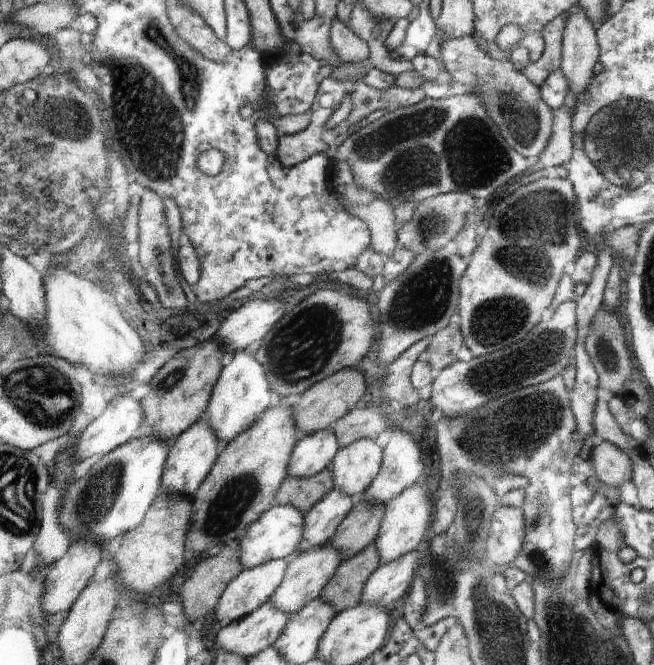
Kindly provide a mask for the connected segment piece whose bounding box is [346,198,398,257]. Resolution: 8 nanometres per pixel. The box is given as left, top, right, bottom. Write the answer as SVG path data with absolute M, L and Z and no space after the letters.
M378 198L372 204L366 206L347 206L350 215L355 215L367 223L371 232L372 250L384 257L390 256L390 252L397 248L396 218L394 217L394 207L390 202Z

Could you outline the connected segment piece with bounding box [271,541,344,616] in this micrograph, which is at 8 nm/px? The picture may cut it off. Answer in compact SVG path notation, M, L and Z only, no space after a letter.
M331 541L327 546L318 546L314 550L302 552L292 562L287 563L282 582L271 596L271 603L288 616L294 612L299 613L304 606L308 605L308 602L320 597L328 582L335 577L336 570L339 569L343 560L342 552L338 552L336 546L332 546Z

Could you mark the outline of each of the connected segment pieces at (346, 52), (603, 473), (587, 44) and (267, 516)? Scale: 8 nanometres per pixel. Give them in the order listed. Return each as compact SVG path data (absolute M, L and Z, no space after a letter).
M334 18L329 31L332 50L341 62L362 62L370 57L368 46L352 32L349 26Z
M602 442L588 452L588 459L596 478L606 486L620 488L632 478L632 460L614 444Z
M576 5L566 16L560 62L560 70L568 80L568 90L576 97L588 88L599 64L595 26L578 7Z
M272 505L239 541L243 568L254 569L264 565L265 562L285 559L290 554L294 554L303 541L304 517L305 515L294 506Z

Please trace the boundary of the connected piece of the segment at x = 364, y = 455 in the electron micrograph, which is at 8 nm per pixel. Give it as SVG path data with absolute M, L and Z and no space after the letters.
M360 438L339 450L332 462L334 487L352 498L361 496L379 477L382 448L374 438Z

